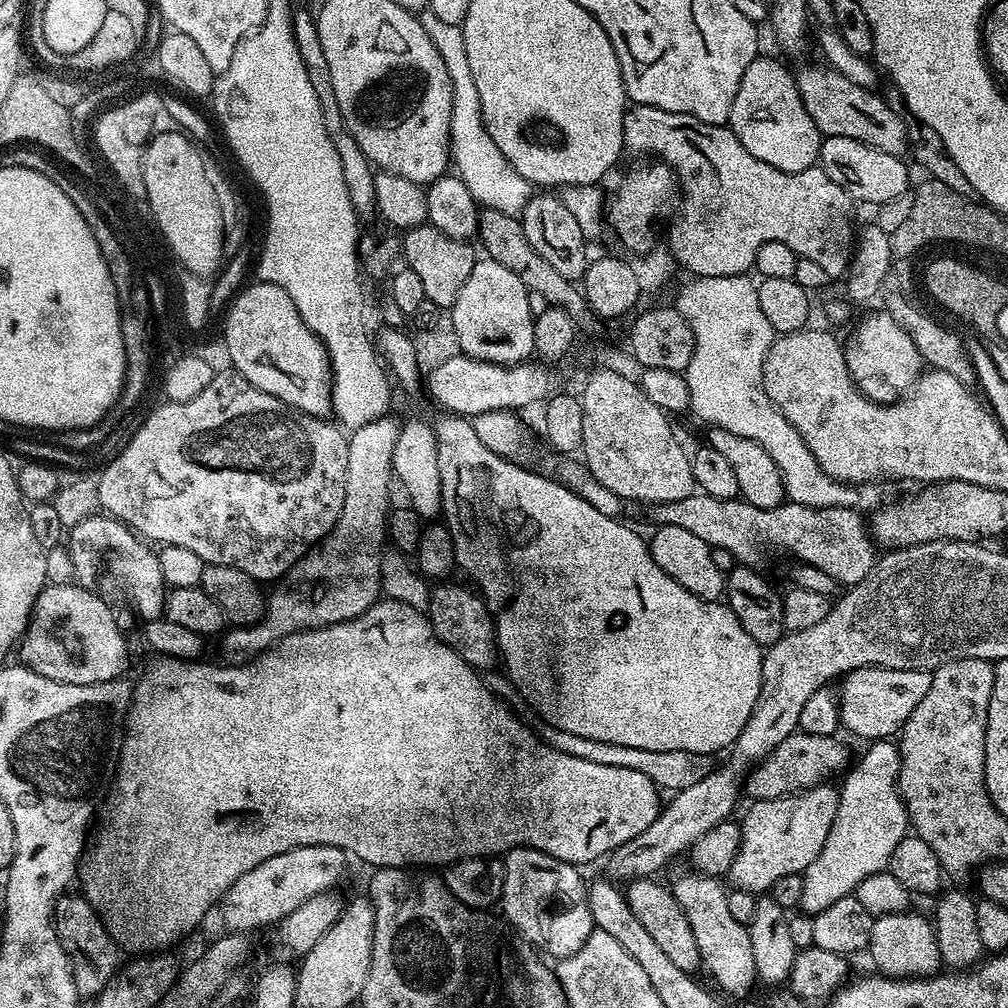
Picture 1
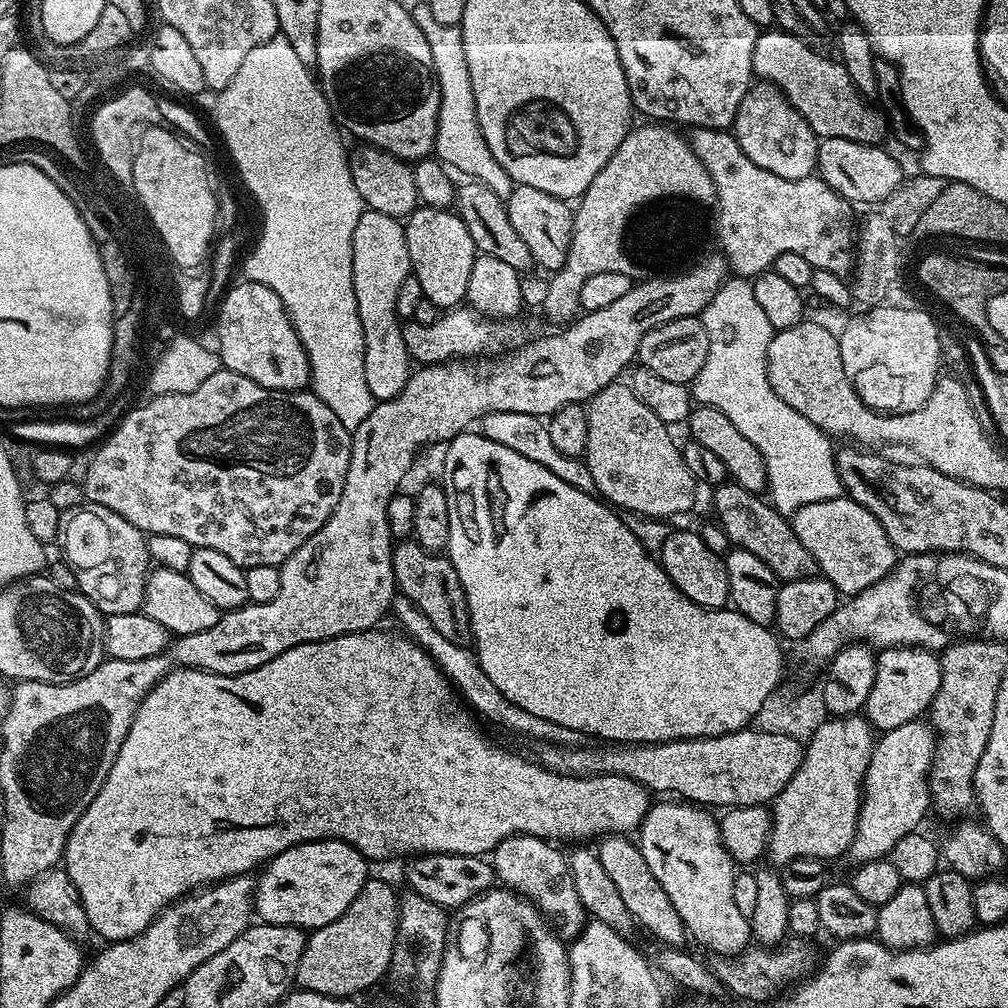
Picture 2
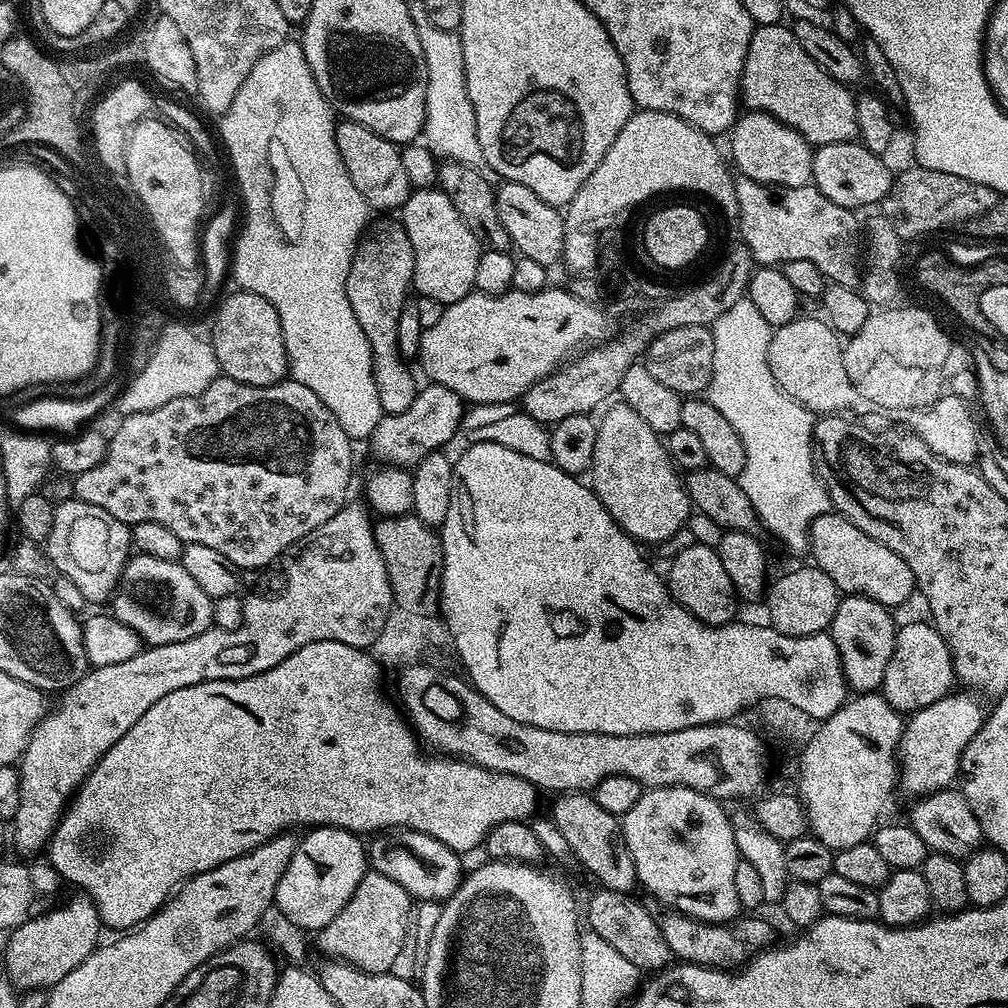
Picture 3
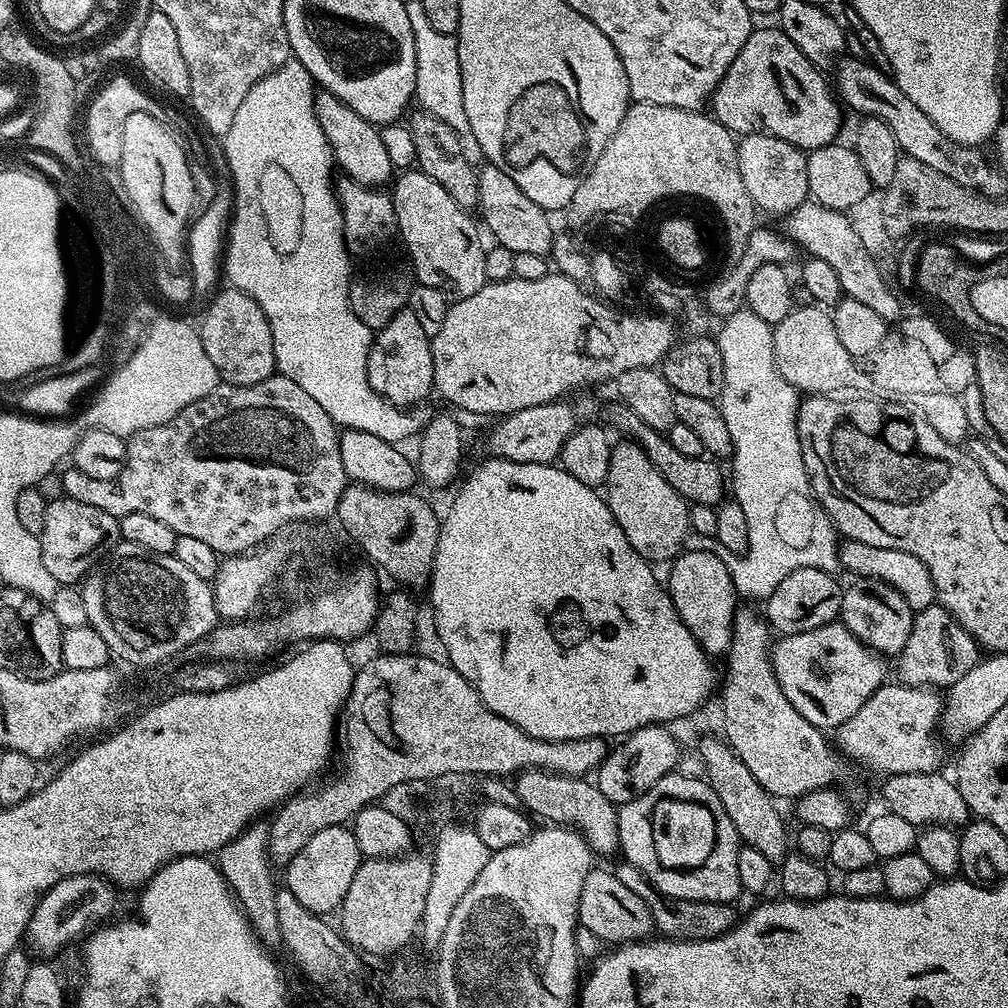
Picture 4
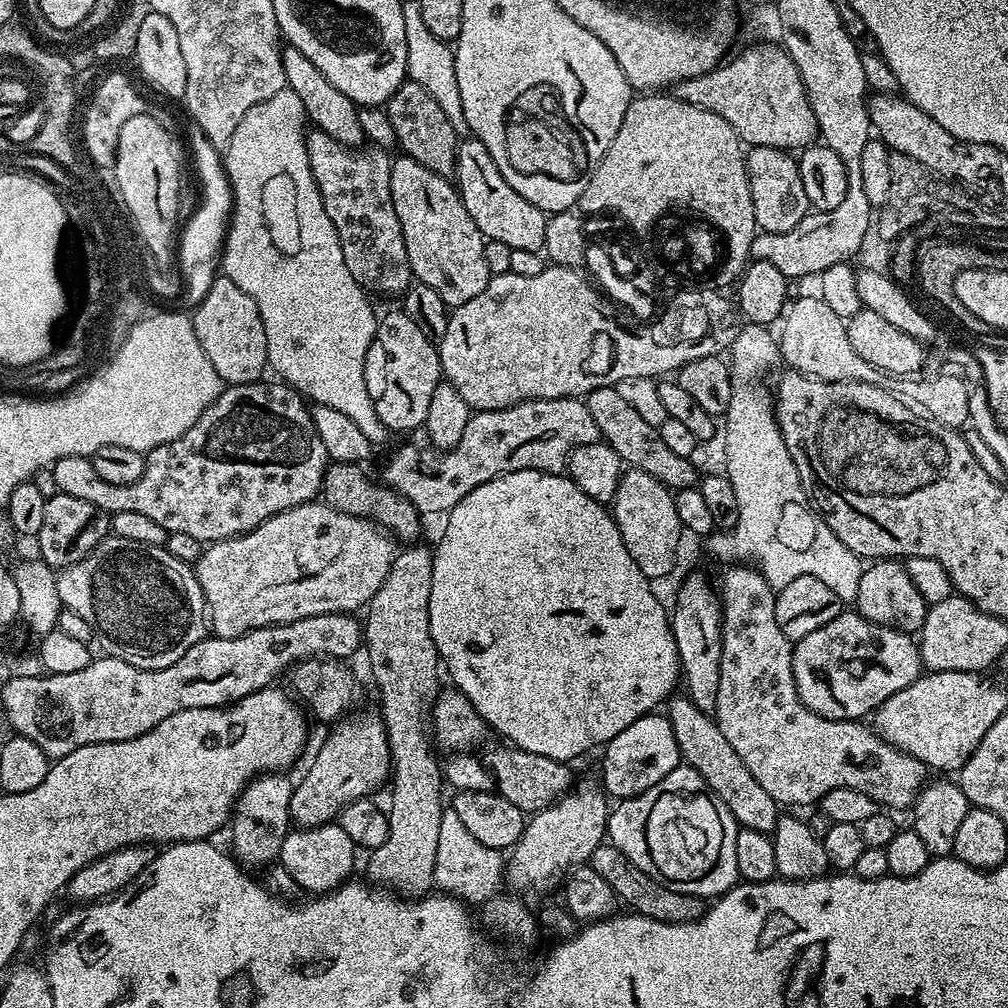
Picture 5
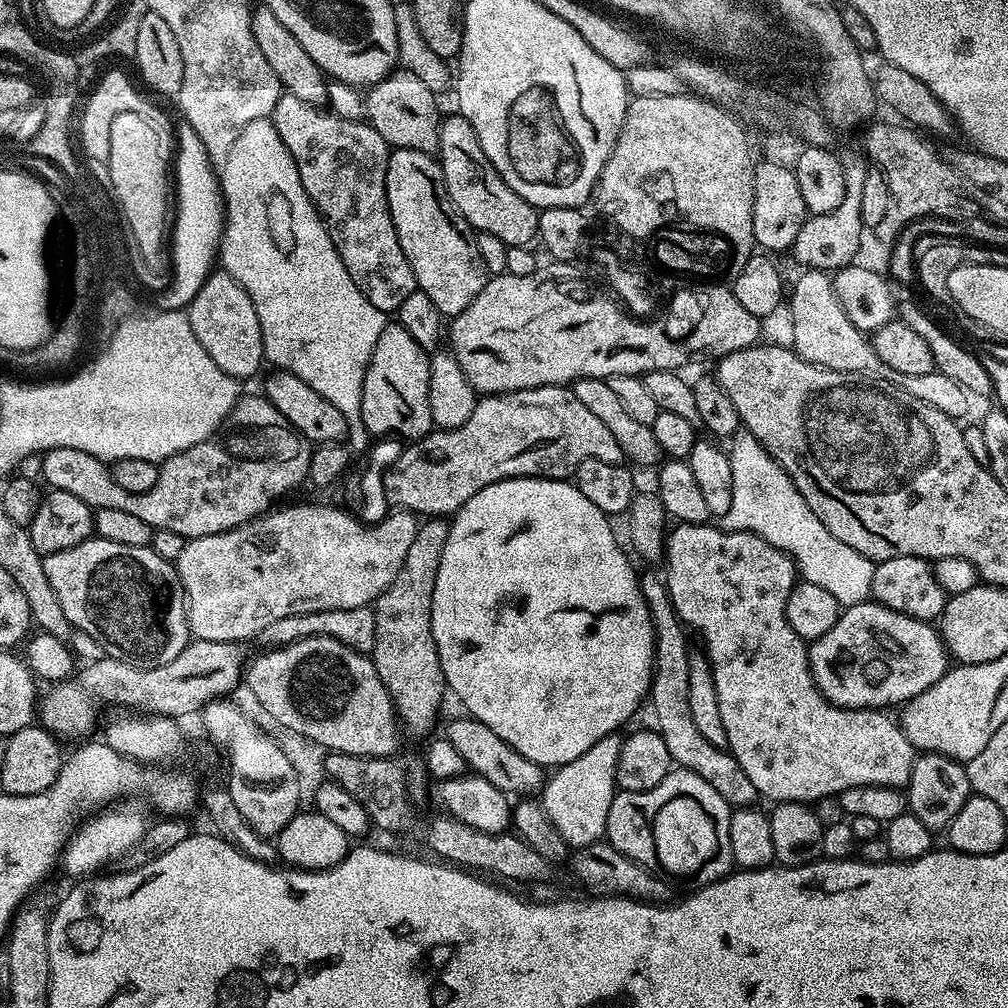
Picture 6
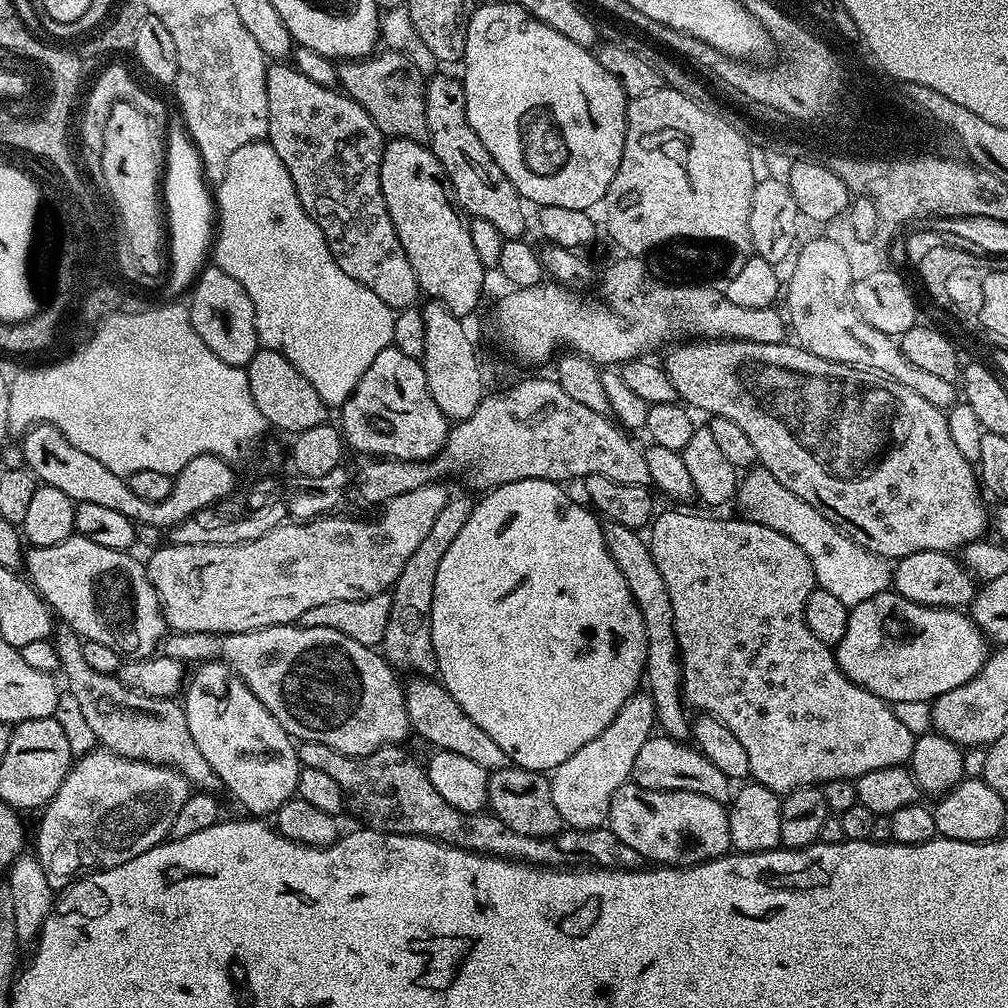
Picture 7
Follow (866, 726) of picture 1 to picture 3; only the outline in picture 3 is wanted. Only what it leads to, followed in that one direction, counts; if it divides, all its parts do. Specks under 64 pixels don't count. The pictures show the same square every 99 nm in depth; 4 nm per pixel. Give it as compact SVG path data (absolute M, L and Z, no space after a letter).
M916 620L913 624L901 623L896 629L896 649L890 658L890 666L886 666L882 694L890 706L894 706L901 714L911 714L930 706L930 702L938 702L953 691L956 671L952 665L952 651L946 646L942 634L931 623Z

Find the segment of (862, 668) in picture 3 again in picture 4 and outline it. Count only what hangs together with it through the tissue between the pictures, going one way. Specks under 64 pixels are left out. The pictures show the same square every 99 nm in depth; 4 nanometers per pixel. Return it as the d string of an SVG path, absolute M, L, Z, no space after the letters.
M856 578L851 582L852 585L844 588L839 623L845 624L850 634L867 644L872 651L888 658L899 657L902 646L906 646L906 638L910 638L914 615L906 598L886 582L863 578Z

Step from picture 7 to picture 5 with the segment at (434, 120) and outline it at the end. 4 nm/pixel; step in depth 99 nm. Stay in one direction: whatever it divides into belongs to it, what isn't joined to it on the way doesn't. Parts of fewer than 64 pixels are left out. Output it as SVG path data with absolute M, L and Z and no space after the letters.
M464 139L459 141L456 149L454 183L466 206L466 214L474 218L474 226L478 226L485 241L506 242L506 246L510 246L512 250L539 253L544 247L548 216L541 208L522 198L522 194L518 194L518 190L514 190L514 186L510 186L510 182L502 178L502 170L494 166L490 150L486 150L480 140Z

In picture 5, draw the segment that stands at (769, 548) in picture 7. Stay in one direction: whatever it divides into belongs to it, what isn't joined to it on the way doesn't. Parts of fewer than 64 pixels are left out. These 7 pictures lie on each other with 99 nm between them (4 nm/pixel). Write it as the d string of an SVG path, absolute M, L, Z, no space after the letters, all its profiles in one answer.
M728 566L724 573L720 576L720 584L718 580L718 591L720 594L720 607L722 615L720 625L722 626L722 678L718 681L718 698L716 699L716 711L714 719L716 725L722 730L726 742L730 742L730 746L734 746L734 751L738 754L738 758L742 758L742 762L746 762L746 770L750 770L750 774L754 774L754 779L758 782L758 786L762 786L762 790L766 790L766 794L770 794L770 798L774 798L777 805L784 804L812 804L815 805L823 796L830 794L830 790L838 790L845 788L846 790L858 790L862 794L866 794L866 798L870 798L885 809L892 808L911 809L916 802L916 795L921 792L924 785L930 779L930 770L922 762L918 762L918 758L914 758L909 752L899 752L892 744L887 744L878 733L871 727L867 728L867 723L859 720L831 720L830 718L822 718L818 714L814 714L814 710L810 710L802 702L802 698L796 689L794 682L794 674L792 673L792 645L793 641L786 638L786 634L782 634L782 630L778 626L778 622L774 618L774 606L776 605L776 592L766 582L766 578L755 567L752 566Z

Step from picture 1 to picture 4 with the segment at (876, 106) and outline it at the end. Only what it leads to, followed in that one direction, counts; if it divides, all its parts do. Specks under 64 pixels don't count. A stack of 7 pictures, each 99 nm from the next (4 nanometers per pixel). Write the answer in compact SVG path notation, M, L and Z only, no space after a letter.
M779 26L753 27L746 46L730 62L730 70L714 90L710 101L711 115L737 137L752 132L769 132L782 142L790 142L812 152L827 144L837 143L840 132L841 101L821 69L790 42Z

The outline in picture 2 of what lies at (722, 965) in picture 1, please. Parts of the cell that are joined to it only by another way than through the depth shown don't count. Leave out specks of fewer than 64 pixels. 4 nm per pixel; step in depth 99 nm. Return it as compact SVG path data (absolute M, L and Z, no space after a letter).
M672 802L676 804L656 804L653 803L648 809L646 818L640 824L638 829L638 847L642 858L646 858L646 866L650 866L650 874L654 874L654 878L658 878L658 886L662 886L662 890L666 890L666 895L670 898L670 902L674 902L674 910L678 910L678 918L682 918L685 933L689 937L692 936L704 948L709 948L709 953L717 956L739 956L745 948L749 947L752 940L752 926L749 917L743 916L738 910L738 906L734 902L734 878L738 871L737 865L734 863L732 855L724 848L724 843L720 837L720 826L717 817L711 816L707 807L701 806L695 802Z

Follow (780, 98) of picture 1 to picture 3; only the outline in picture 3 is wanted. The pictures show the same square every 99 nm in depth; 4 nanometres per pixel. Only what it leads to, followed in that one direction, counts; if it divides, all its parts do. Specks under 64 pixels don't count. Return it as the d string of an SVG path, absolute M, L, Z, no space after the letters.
M745 111L732 125L731 136L730 160L735 171L743 179L766 184L772 188L797 188L812 184L813 145L809 144L806 138L802 138L798 130L786 126L770 113Z

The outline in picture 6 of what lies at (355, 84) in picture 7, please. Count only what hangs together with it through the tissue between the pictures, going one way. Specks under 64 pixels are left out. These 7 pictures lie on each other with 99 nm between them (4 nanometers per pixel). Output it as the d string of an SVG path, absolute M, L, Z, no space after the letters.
M403 70L393 71L392 75L364 92L367 121L382 138L386 138L389 149L413 148L429 154L435 153L440 146L442 111L436 100L437 93L432 92L422 78L414 78L414 74Z

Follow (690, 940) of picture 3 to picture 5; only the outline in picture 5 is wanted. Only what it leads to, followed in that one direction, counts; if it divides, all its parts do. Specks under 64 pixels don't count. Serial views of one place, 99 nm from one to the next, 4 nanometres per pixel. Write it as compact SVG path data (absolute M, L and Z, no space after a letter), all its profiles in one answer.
M610 842L602 843L598 846L598 850L594 850L590 865L603 881L610 884L616 898L632 907L629 909L633 913L667 924L685 924L691 920L697 920L704 914L705 897L675 892L662 886L662 882L654 882L650 874L642 874L642 870L638 870L638 866L634 866L634 862L630 862L630 858L626 858L626 854L622 854L622 850L618 850Z

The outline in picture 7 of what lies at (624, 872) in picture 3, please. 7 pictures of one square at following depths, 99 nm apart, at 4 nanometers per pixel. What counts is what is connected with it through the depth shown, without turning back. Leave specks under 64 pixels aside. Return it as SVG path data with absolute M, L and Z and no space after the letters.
M412 678L412 681L403 685L406 714L409 715L411 731L428 744L433 744L433 749L450 754L462 754L462 758L470 758L470 762L478 762L478 766L488 769L489 773L497 772L500 768L509 767L510 761L506 754L502 754L498 742L450 698L444 685L432 678Z

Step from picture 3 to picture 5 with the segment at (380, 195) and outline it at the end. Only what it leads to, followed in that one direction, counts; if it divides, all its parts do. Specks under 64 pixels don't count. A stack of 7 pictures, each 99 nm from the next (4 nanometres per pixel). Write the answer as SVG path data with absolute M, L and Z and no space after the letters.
M291 46L285 47L281 51L280 58L284 71L284 83L290 90L294 90L294 94L298 94L304 107L307 123L315 131L330 134L330 138L343 144L363 145L366 137L362 130L362 122L358 122L360 108L357 104L350 98L346 98L346 94L342 94L342 90L338 90L338 86L330 86L326 74L322 74L322 70L318 70L318 66L314 66L314 62L310 62L310 58L306 58L306 54L302 54L302 50Z

